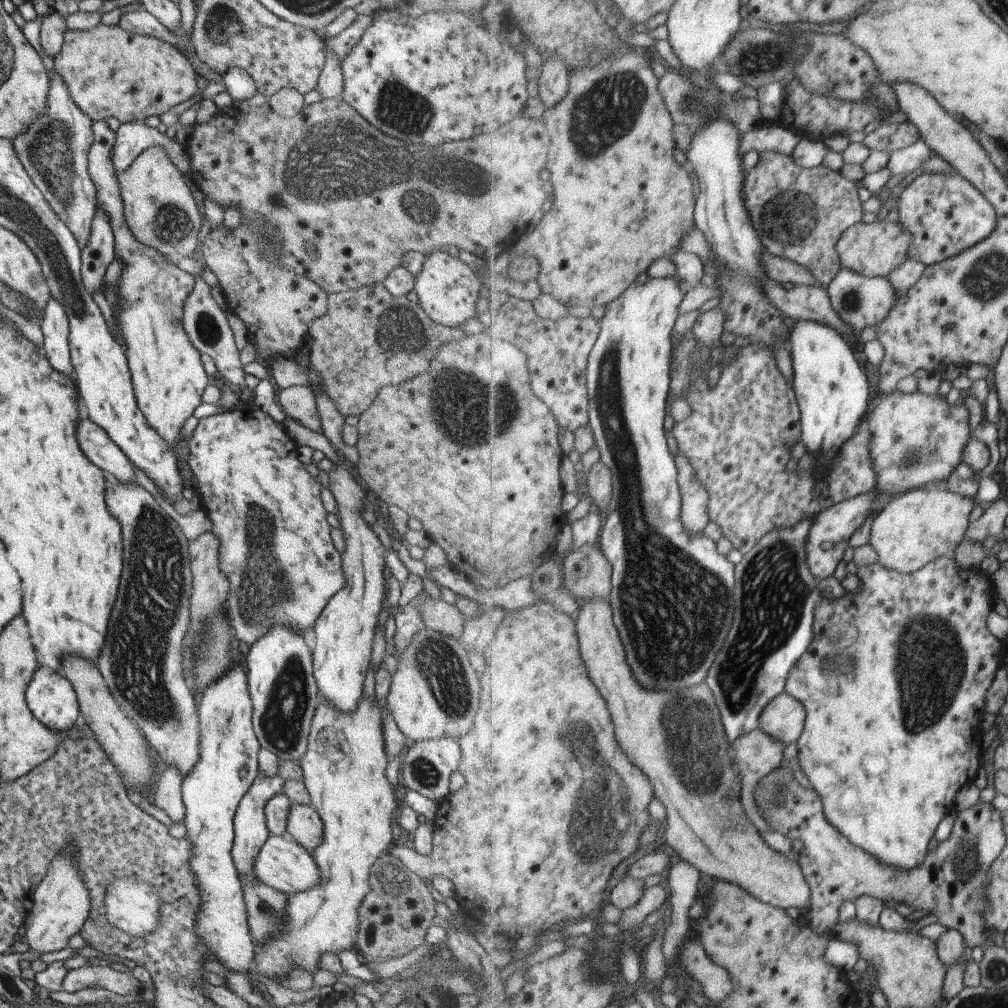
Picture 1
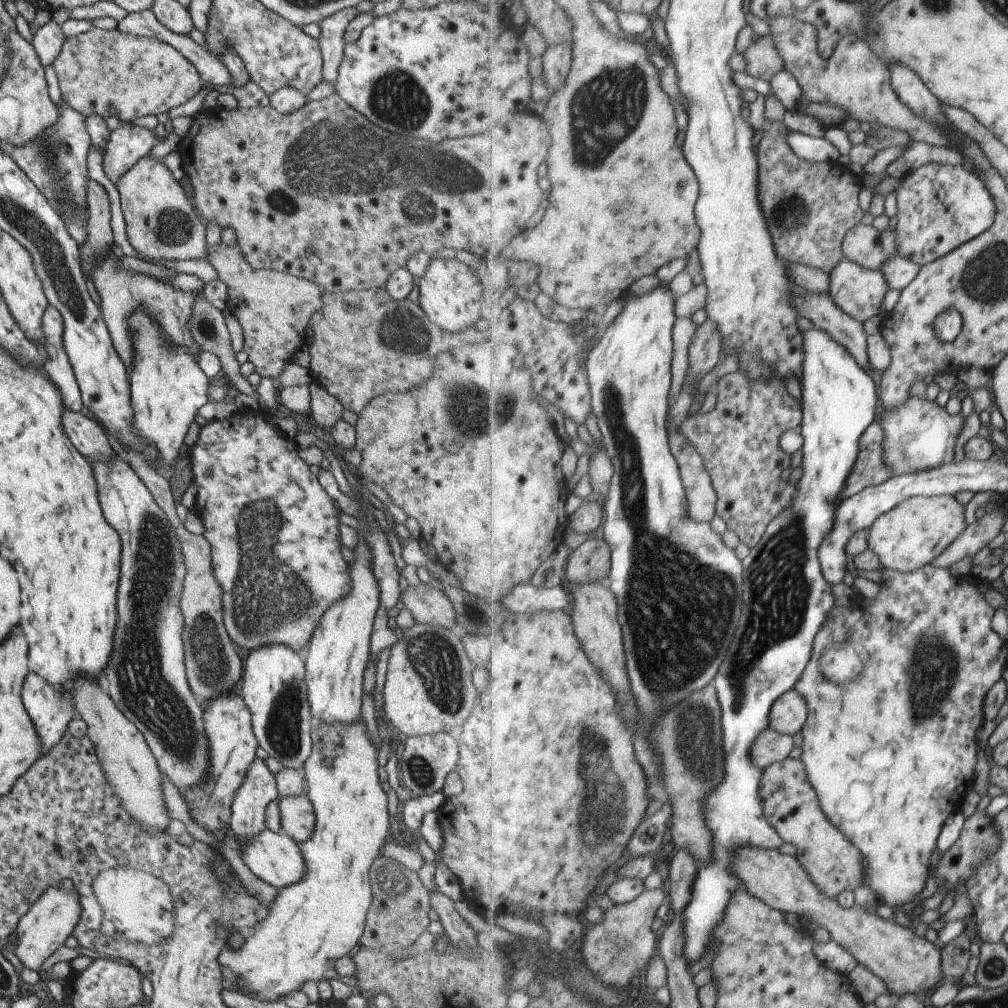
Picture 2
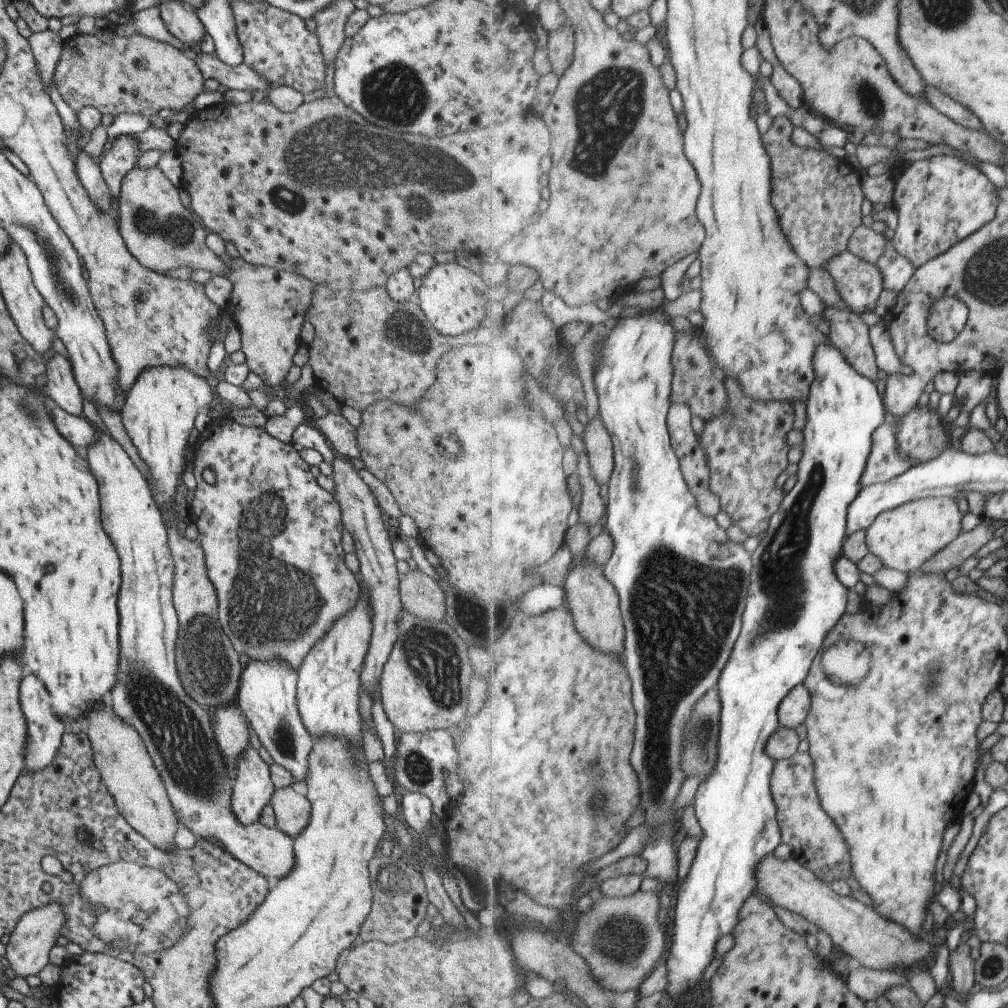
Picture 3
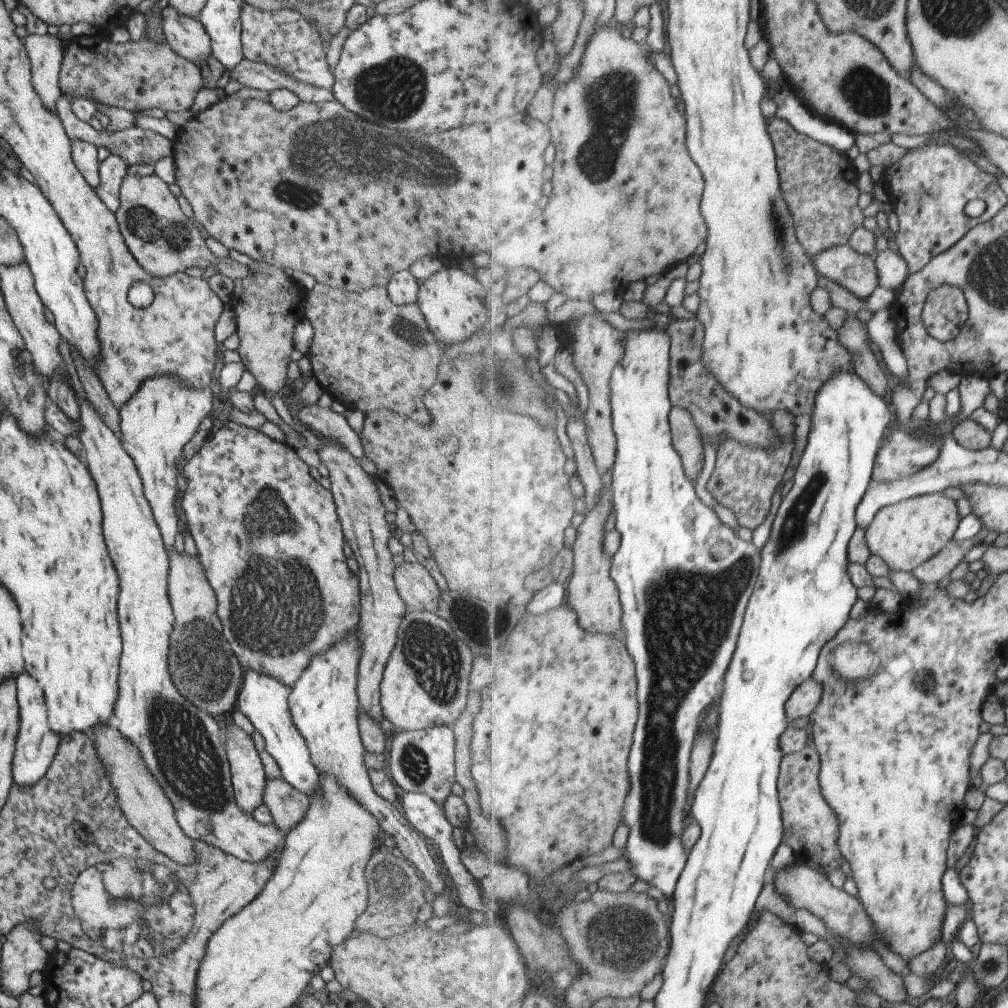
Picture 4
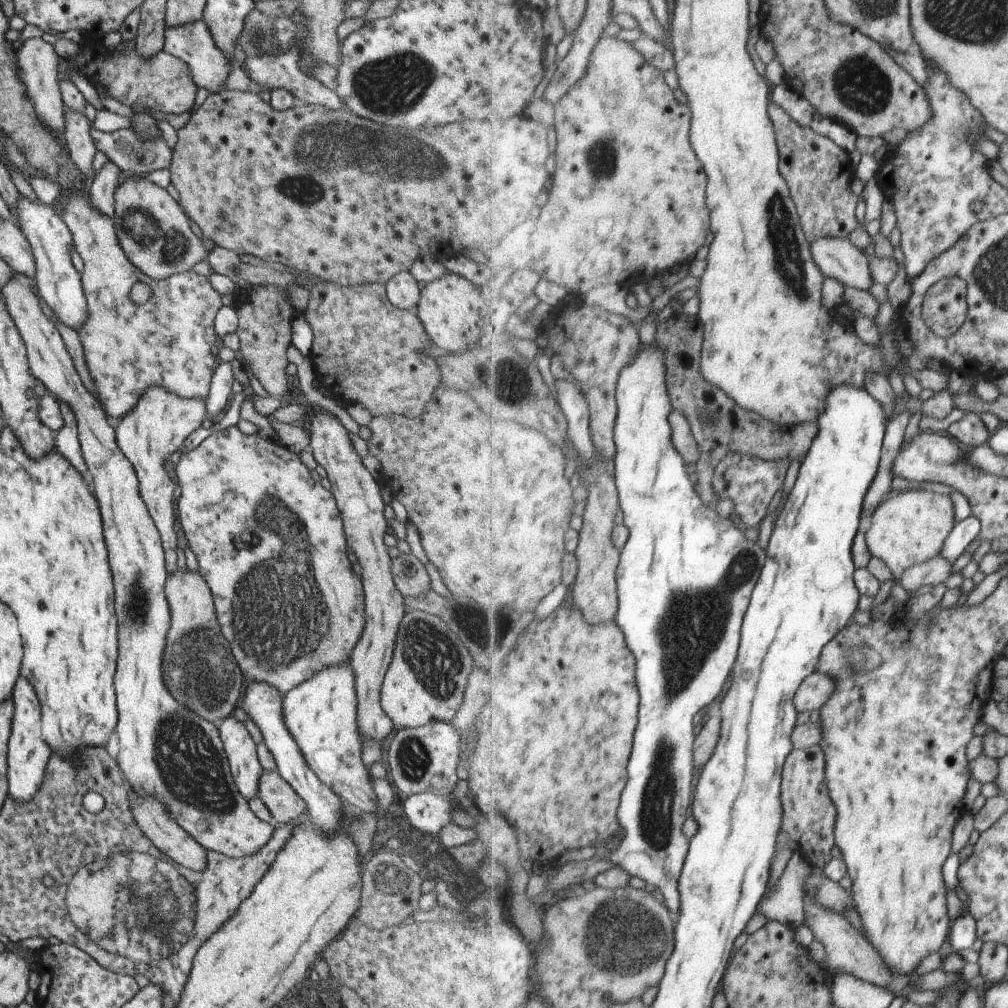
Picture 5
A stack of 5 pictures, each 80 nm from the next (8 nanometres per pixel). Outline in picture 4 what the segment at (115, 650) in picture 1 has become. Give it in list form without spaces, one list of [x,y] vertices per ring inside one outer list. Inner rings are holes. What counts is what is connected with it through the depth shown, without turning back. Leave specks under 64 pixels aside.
[[[77,395],[76,399],[80,412],[78,420],[82,426],[78,439],[84,448],[83,461],[96,486],[102,516],[102,536],[118,574],[117,618],[119,618],[121,656],[117,680],[119,688],[112,712],[115,728],[139,749],[144,763],[169,799],[175,820],[183,834],[193,841],[203,841],[216,846],[225,854],[246,863],[260,863],[272,857],[277,864],[277,857],[284,847],[285,833],[275,825],[258,823],[236,805],[232,797],[232,782],[226,759],[222,722],[186,701],[170,677],[167,661],[174,616],[166,589],[168,554],[155,524],[151,507],[143,496],[142,482],[134,462],[123,450],[120,440],[103,424],[90,403],[87,400],[80,400]]]

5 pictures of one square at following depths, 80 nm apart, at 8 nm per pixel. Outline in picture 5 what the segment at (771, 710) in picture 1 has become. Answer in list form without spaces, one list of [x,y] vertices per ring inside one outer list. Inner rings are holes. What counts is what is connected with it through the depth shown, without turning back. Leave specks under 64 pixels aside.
[[[815,671],[802,682],[794,698],[798,712],[821,710],[837,688],[836,681],[831,676]]]

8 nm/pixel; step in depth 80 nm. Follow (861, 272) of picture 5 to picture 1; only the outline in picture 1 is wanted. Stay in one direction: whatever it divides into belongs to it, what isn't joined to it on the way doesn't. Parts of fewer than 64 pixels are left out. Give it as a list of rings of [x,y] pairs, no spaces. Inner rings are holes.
[[[842,268],[835,276],[834,282],[827,288],[833,307],[843,316],[843,320],[857,332],[861,333],[869,326],[881,325],[897,306],[897,292],[887,277],[866,276],[858,271]]]

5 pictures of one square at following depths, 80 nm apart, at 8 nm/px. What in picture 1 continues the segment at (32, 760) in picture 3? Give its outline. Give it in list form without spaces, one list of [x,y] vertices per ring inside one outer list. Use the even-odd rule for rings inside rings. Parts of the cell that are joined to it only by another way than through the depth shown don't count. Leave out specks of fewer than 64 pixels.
[[[37,668],[24,692],[25,702],[37,721],[56,733],[79,721],[76,694],[57,670]]]

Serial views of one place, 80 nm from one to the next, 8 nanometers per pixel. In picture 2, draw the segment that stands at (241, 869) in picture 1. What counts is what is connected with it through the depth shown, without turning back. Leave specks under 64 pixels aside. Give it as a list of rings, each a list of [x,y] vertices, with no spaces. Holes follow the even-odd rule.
[[[253,758],[229,806],[231,814],[228,826],[235,834],[237,844],[243,844],[245,840],[257,836],[265,828],[263,824],[265,807],[278,796],[275,778],[262,760]]]

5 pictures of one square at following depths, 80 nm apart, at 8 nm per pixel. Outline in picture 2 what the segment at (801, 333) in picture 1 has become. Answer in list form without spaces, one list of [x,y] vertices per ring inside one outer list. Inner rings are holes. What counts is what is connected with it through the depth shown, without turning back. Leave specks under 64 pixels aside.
[[[812,326],[802,332],[804,346],[804,363],[802,368],[801,402],[804,410],[802,429],[803,438],[803,475],[798,481],[798,492],[794,494],[794,504],[785,509],[783,514],[767,527],[761,541],[752,547],[750,553],[743,559],[744,569],[741,576],[743,590],[743,614],[731,644],[729,654],[719,667],[715,676],[715,688],[718,690],[722,706],[722,727],[724,730],[724,748],[726,752],[726,777],[705,801],[706,819],[714,832],[714,857],[710,863],[699,865],[693,896],[685,911],[686,959],[689,966],[705,956],[705,944],[714,938],[713,931],[722,925],[726,917],[726,906],[733,893],[743,887],[744,883],[732,872],[732,864],[739,849],[749,845],[764,849],[777,849],[783,846],[783,837],[771,824],[764,814],[762,803],[762,771],[752,761],[752,746],[758,736],[770,728],[770,712],[772,706],[783,694],[795,689],[806,666],[814,653],[814,644],[821,628],[826,624],[826,618],[834,612],[835,598],[831,594],[831,586],[824,577],[822,563],[818,557],[821,541],[828,537],[834,529],[834,520],[840,504],[845,500],[842,496],[847,478],[858,461],[862,449],[862,436],[871,425],[877,422],[877,386],[873,378],[865,372],[858,360],[836,341],[831,334],[820,327]]]

